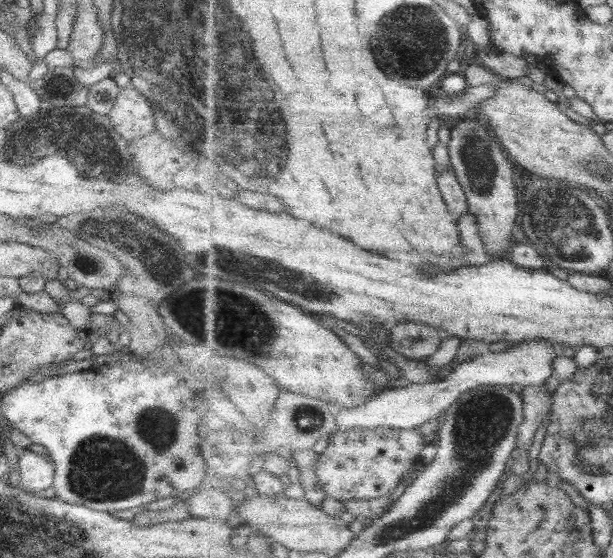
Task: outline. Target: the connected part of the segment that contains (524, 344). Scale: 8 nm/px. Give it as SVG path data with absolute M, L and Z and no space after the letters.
M536 338L524 340L511 346L506 352L492 352L478 355L460 363L446 378L429 383L411 383L405 387L386 388L374 398L369 398L360 406L335 410L337 423L342 431L376 427L402 428L414 430L424 422L440 421L450 406L456 404L465 392L472 389L506 385L521 389L526 386L542 386L553 376L552 363L562 355L558 342Z

